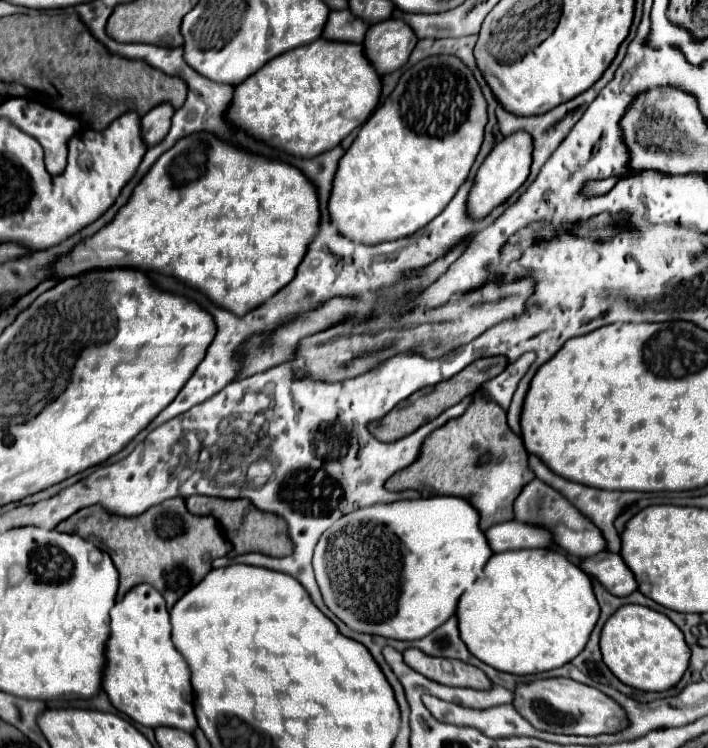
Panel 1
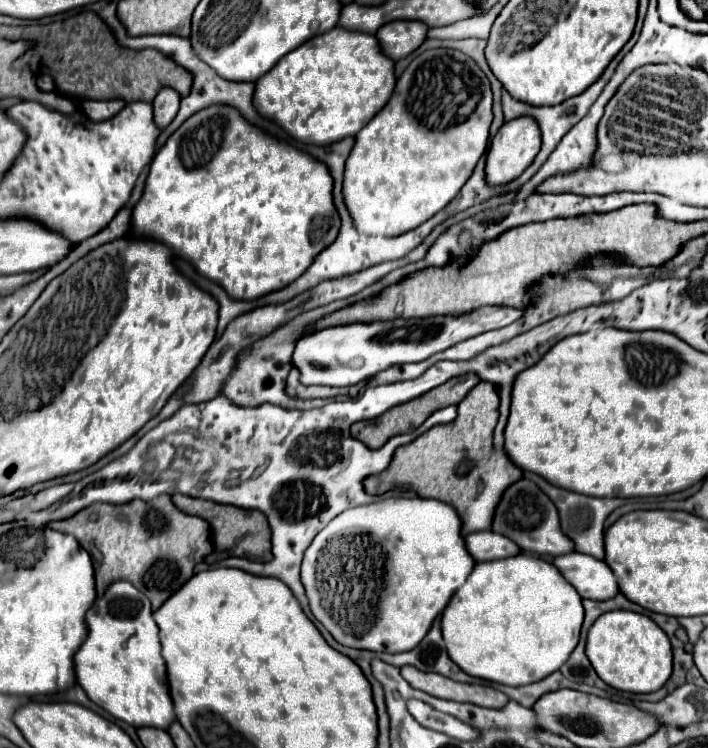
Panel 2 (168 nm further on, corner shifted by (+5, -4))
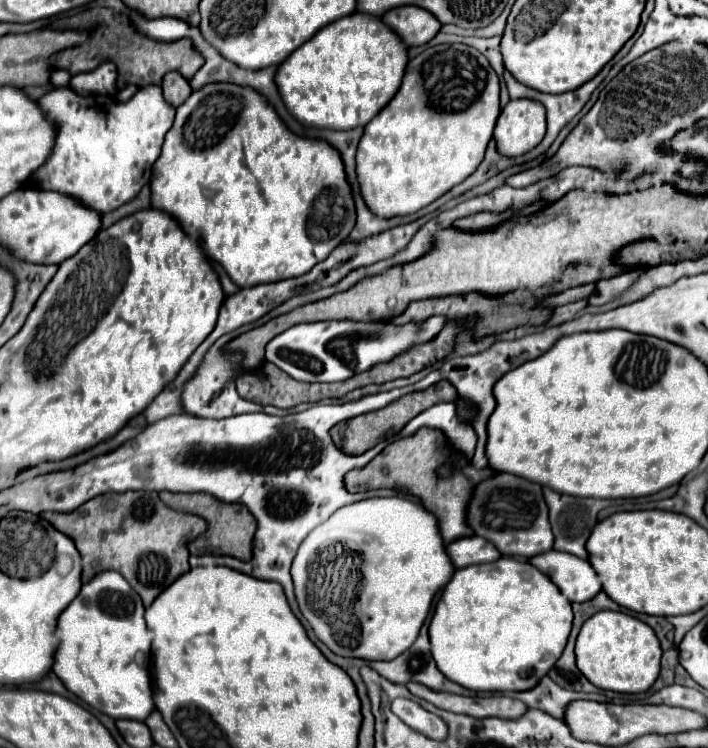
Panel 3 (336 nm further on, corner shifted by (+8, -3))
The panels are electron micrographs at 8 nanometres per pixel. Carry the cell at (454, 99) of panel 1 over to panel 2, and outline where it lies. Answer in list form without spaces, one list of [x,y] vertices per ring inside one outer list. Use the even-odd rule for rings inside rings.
[[[426,50],[420,56],[416,56],[410,66],[402,72],[402,76],[396,82],[394,94],[390,96],[388,104],[356,134],[356,144],[346,160],[346,168],[344,168],[344,184],[342,184],[342,194],[344,194],[344,204],[348,208],[348,212],[352,214],[352,222],[356,226],[356,230],[360,230],[360,234],[384,234],[384,236],[396,236],[396,234],[404,234],[416,226],[420,226],[422,222],[426,222],[428,218],[432,218],[438,210],[442,210],[464,186],[464,182],[470,178],[476,162],[480,160],[480,156],[486,150],[486,142],[488,142],[488,128],[492,124],[492,90],[490,90],[490,82],[484,76],[484,72],[476,66],[476,62],[458,52],[458,50]]]

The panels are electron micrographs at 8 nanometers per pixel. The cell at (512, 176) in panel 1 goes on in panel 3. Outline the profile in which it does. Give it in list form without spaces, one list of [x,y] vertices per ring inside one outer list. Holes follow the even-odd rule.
[[[509,101],[495,127],[501,155],[523,155],[537,147],[545,135],[545,107],[539,101]]]

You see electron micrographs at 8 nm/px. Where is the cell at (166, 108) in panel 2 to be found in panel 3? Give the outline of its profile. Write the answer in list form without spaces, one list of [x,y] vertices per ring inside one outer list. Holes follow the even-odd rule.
[[[173,71],[163,77],[161,87],[163,87],[165,99],[167,99],[173,107],[179,107],[181,101],[185,101],[185,99],[191,95],[191,91],[193,91],[191,85],[189,85],[189,81],[187,81],[185,77],[181,77],[181,73],[173,73]]]

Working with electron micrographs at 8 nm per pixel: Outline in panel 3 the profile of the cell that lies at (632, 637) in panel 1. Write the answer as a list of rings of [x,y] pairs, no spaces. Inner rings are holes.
[[[599,611],[589,617],[577,637],[575,655],[581,673],[599,689],[617,693],[643,693],[647,691],[657,675],[661,661],[661,645],[657,635],[643,621],[619,613],[619,611]]]

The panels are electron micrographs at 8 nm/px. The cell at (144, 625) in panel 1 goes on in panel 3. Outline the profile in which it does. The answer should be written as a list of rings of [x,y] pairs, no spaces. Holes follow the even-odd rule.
[[[101,571],[89,583],[81,585],[77,599],[73,599],[57,619],[55,637],[59,639],[59,645],[53,655],[51,671],[73,695],[113,719],[145,721],[155,709],[149,677],[153,633],[145,625],[143,611],[141,597],[137,597],[133,587],[117,571]]]

